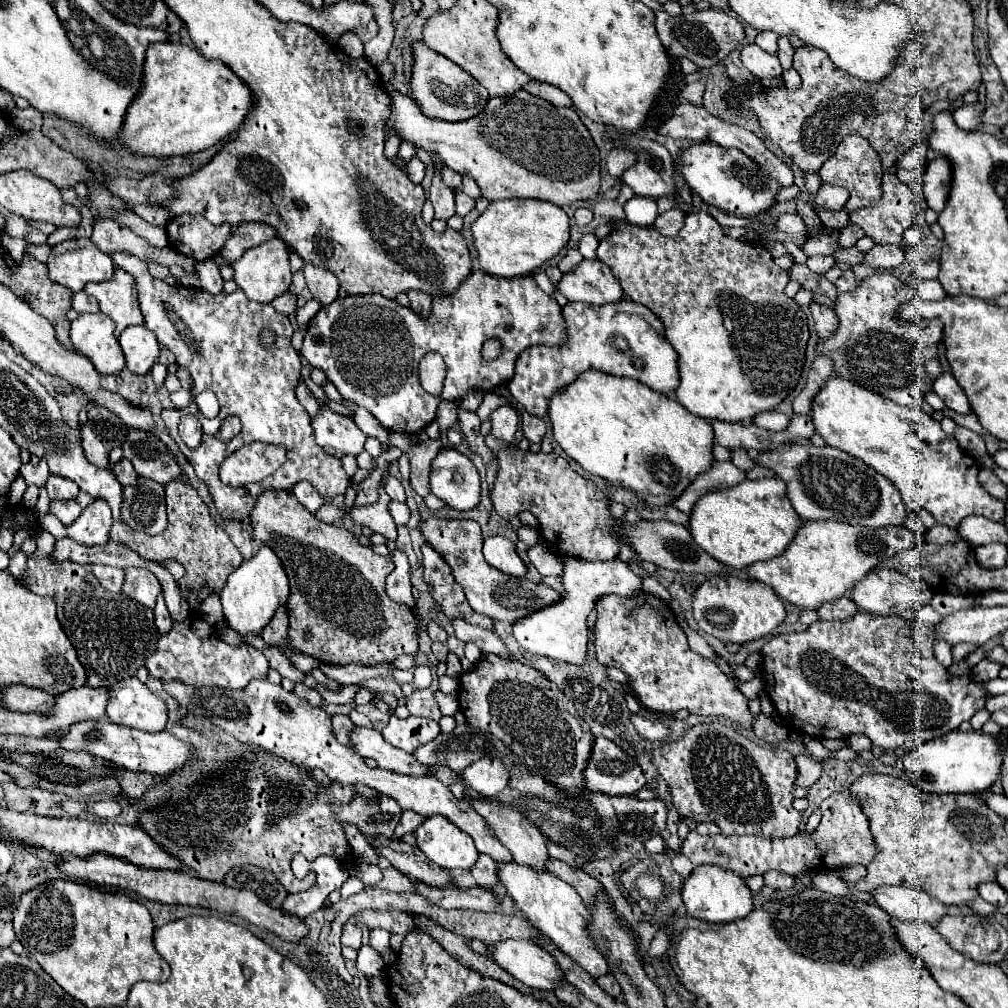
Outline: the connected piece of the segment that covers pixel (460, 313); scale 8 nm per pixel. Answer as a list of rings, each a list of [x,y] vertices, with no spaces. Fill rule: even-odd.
[[[478,270],[478,272],[472,272],[466,280],[462,280],[462,284],[460,284],[460,286],[456,288],[456,292],[452,292],[450,296],[434,296],[432,300],[434,300],[432,314],[430,314],[430,316],[418,316],[418,312],[414,312],[412,308],[404,308],[404,306],[396,304],[394,300],[384,298],[382,294],[364,294],[364,296],[338,298],[338,300],[334,300],[332,304],[328,304],[326,308],[322,306],[322,308],[318,310],[318,314],[310,320],[308,332],[306,332],[306,336],[304,336],[304,344],[302,344],[302,350],[300,350],[300,352],[302,352],[302,356],[304,356],[312,366],[320,368],[320,370],[326,374],[326,378],[338,388],[338,392],[342,394],[342,398],[344,398],[346,402],[354,402],[358,408],[366,408],[386,430],[412,434],[412,432],[424,430],[424,428],[434,420],[434,416],[436,416],[436,406],[438,406],[438,402],[440,402],[440,398],[428,394],[428,392],[420,386],[420,380],[418,380],[418,362],[420,362],[420,358],[422,358],[426,352],[438,352],[438,354],[442,354],[442,358],[444,358],[444,362],[446,362],[448,372],[446,372],[446,380],[444,380],[442,400],[452,400],[452,402],[456,400],[456,402],[460,402],[462,398],[466,398],[466,394],[468,394],[470,390],[478,390],[478,392],[484,392],[484,394],[486,394],[486,392],[494,392],[494,390],[500,388],[500,386],[506,386],[506,384],[512,380],[514,362],[516,362],[518,354],[520,354],[524,348],[528,348],[528,346],[532,346],[532,344],[554,344],[554,346],[556,346],[556,344],[562,344],[562,340],[566,340],[566,336],[564,336],[562,306],[556,302],[554,296],[550,296],[550,294],[546,294],[542,288],[538,288],[538,284],[534,282],[532,276],[522,276],[522,278],[510,278],[510,280],[506,280],[506,278],[488,276],[488,274],[484,274],[484,272]],[[488,338],[500,338],[500,340],[502,340],[502,346],[504,346],[500,358],[494,360],[494,362],[490,362],[490,364],[484,362],[482,356],[480,356],[480,348],[482,348],[484,340],[488,340]]]

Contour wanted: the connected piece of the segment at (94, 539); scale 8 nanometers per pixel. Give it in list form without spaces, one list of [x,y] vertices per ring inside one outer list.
[[[96,500],[82,512],[82,516],[74,524],[64,527],[63,533],[84,546],[104,546],[108,542],[110,526],[112,514],[108,502]]]

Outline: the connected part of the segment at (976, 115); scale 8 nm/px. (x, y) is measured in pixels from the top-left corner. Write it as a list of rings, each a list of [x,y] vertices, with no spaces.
[[[982,102],[960,106],[954,110],[954,120],[962,130],[976,130],[982,124]]]

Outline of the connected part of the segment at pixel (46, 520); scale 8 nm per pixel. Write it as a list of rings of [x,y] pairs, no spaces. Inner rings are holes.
[[[52,513],[40,516],[39,525],[43,529],[48,530],[55,537],[55,539],[64,537],[61,536],[61,522],[59,522],[59,520]]]

